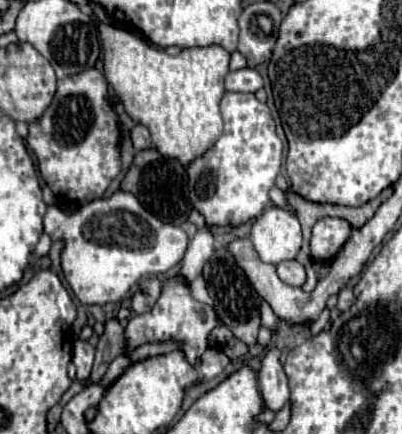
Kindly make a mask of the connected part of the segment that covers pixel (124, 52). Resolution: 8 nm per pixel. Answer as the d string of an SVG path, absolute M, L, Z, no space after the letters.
M99 24L99 36L109 86L121 98L127 114L149 128L159 154L189 164L207 152L223 132L219 102L225 94L223 78L229 72L229 52L223 46L207 46L183 48L177 56L169 56L109 24Z

